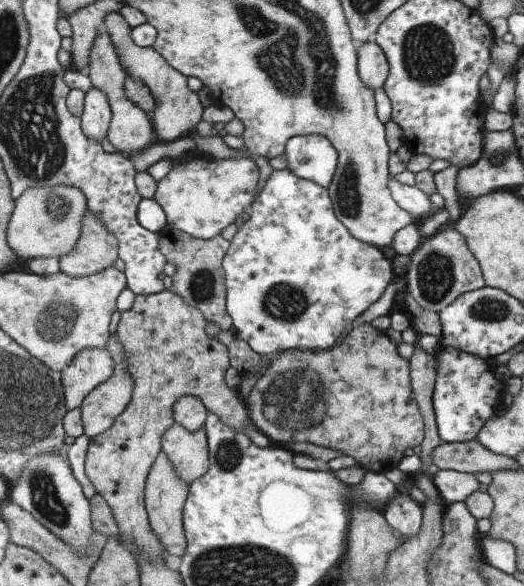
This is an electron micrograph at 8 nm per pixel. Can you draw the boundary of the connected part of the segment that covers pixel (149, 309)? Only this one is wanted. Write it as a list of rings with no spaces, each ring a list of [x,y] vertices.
[[[161,290],[149,295],[134,295],[132,306],[120,312],[119,321],[114,336],[121,344],[125,354],[126,369],[134,380],[129,403],[119,416],[113,420],[111,427],[99,435],[88,437],[86,456],[84,457],[84,474],[89,478],[95,492],[107,502],[120,531],[123,543],[133,544],[140,555],[146,560],[161,558],[164,547],[148,524],[148,517],[144,508],[143,487],[150,465],[161,451],[161,436],[169,429],[172,417],[172,405],[184,395],[198,397],[207,412],[215,414],[223,423],[235,431],[243,432],[243,427],[253,423],[248,417],[244,402],[239,400],[236,389],[225,386],[223,374],[230,366],[227,349],[221,345],[216,337],[205,334],[205,321],[202,313],[184,303],[182,297],[171,290]]]

